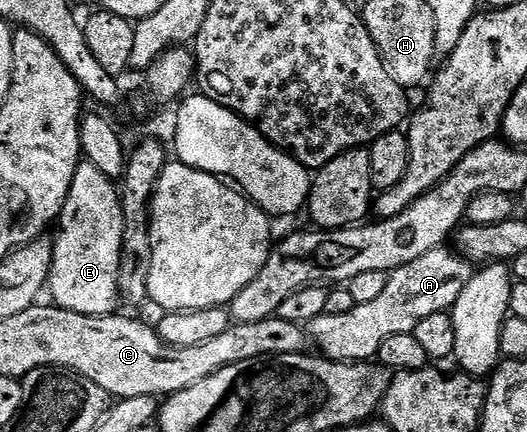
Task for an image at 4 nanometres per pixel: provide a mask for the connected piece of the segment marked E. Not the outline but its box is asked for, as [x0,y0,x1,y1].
[49,162,123,315]

